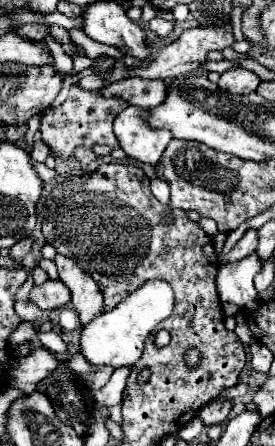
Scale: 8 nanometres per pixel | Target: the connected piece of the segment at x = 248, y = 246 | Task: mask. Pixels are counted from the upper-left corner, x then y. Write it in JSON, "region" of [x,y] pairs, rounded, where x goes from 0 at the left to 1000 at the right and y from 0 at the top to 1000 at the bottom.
{"region":[[[909,511],[873,538],[865,538],[865,547],[815,574],[815,592],[829,592],[829,587],[858,587],[858,583],[880,583],[887,574],[902,574],[909,565],[924,565],[931,561],[931,538],[938,538],[938,516],[924,516],[924,511]]]}

